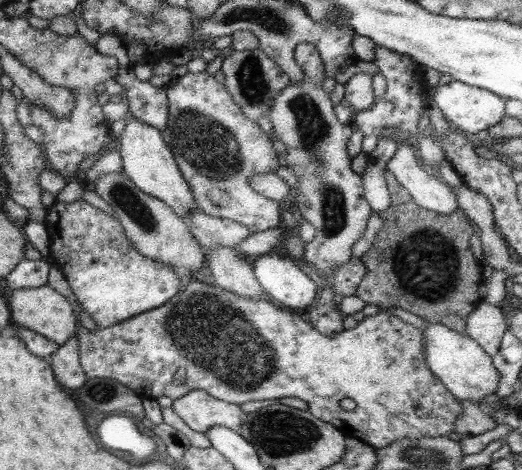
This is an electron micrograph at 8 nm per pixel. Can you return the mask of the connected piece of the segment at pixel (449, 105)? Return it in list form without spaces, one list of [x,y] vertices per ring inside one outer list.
[[[452,80],[451,83],[437,86],[433,90],[435,95],[432,101],[435,101],[435,105],[441,109],[449,124],[465,134],[489,130],[506,117],[504,98],[485,89]]]

